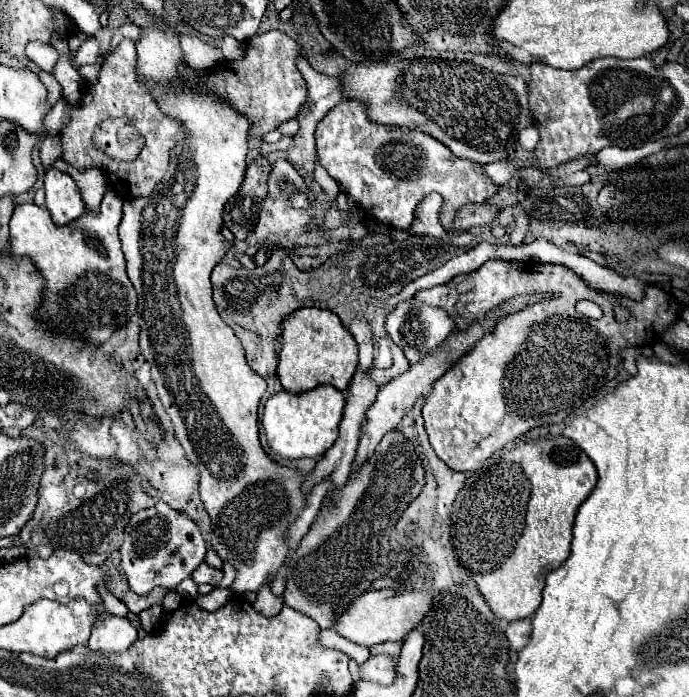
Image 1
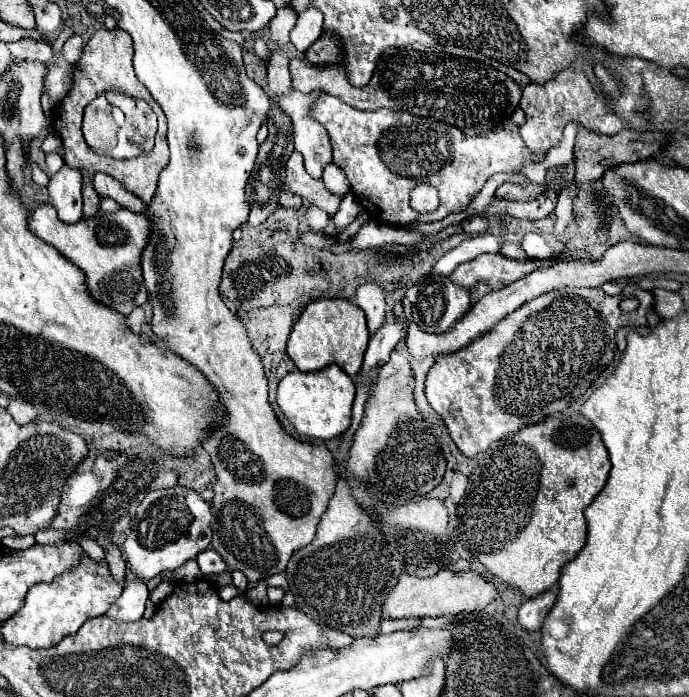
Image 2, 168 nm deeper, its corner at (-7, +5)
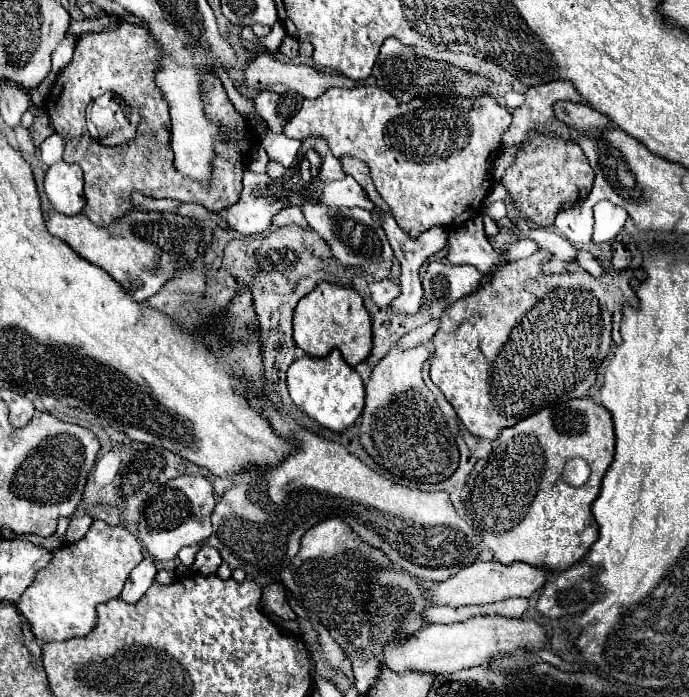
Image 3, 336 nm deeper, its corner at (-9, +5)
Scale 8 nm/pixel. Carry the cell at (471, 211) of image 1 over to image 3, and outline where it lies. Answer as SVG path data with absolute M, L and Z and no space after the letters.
M537 133L531 135L523 147L525 149L517 155L515 165L503 175L503 185L511 193L515 207L519 207L530 222L542 228L553 227L557 209L561 205L579 203L589 195L595 173L581 147L573 141Z

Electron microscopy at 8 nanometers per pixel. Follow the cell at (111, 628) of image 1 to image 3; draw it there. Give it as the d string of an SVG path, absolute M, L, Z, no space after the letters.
M145 557L145 559L131 571L131 575L129 575L129 579L127 579L127 583L125 583L123 593L121 593L119 599L125 601L125 603L129 603L129 605L137 603L137 601L147 593L147 589L151 587L155 575L157 575L157 567L155 567L153 559Z

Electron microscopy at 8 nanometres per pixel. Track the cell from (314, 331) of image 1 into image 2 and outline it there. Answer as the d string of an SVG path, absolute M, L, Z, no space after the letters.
M315 299L303 309L299 321L293 325L291 337L287 341L287 353L299 371L319 371L331 363L337 363L347 375L355 377L361 369L367 341L369 331L365 315L351 301Z

